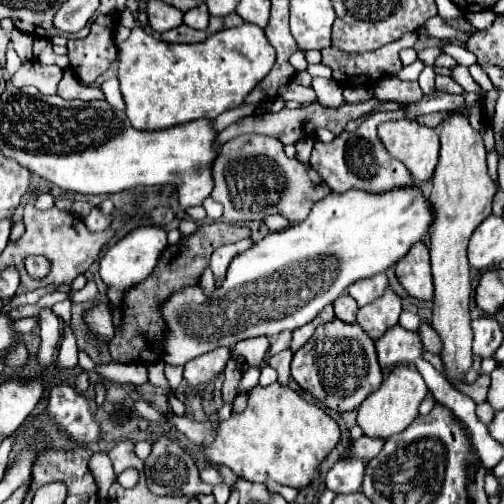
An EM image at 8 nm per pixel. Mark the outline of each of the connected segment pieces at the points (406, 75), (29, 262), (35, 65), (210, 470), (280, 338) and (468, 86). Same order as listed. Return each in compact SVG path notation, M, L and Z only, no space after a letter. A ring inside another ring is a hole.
M416 60L416 63L404 67L396 77L398 77L398 79L404 79L404 81L414 81L414 79L418 79L418 75L420 75L422 69L424 69L422 61Z
M26 257L26 259L24 259L24 267L26 267L26 271L28 271L34 279L40 279L40 277L44 277L44 275L48 273L48 263L46 263L46 259L42 259L42 257Z
M36 59L24 63L12 77L14 87L34 85L44 95L54 95L62 79L62 69L56 65L40 65Z
M206 467L206 469L202 469L200 471L200 477L202 477L202 481L204 483L208 483L208 485L218 485L218 483L222 483L224 479L222 479L222 475L220 475L220 471L218 469L214 469L214 467Z
M284 331L284 333L276 335L272 339L272 347L270 347L270 351L268 351L266 357L272 357L272 355L284 351L284 349L290 349L290 341L292 341L292 331Z
M462 65L454 67L454 71L452 71L452 79L454 79L456 83L460 83L460 85L464 87L464 91L466 91L466 93L474 91L474 93L482 95L482 87L472 79L472 75L470 75L468 67L462 67Z

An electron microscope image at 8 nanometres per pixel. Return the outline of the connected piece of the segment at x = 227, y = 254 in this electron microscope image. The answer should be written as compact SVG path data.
M242 239L242 241L238 241L238 243L222 245L222 247L218 247L218 249L212 253L210 269L212 269L212 273L214 273L216 283L220 283L220 281L226 277L226 269L228 269L228 265L230 265L230 261L232 261L238 253L242 253L242 251L246 251L246 249L250 249L250 247L252 247L252 239Z

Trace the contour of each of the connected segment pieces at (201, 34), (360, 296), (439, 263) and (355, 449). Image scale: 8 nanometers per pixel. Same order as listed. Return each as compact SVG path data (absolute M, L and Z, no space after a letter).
M180 25L176 29L162 33L162 41L166 41L166 43L198 43L204 39L206 39L206 31L190 29L186 25Z
M382 273L382 275L374 275L370 279L362 279L354 285L350 285L348 295L354 297L360 307L364 307L364 305L372 303L374 299L378 299L388 287L390 287L388 277L386 277L386 273Z
M450 111L448 117L440 123L438 135L442 137L442 151L432 175L432 195L430 195L430 201L434 201L434 211L438 215L438 219L434 219L434 227L430 227L430 261L432 261L432 275L434 275L432 327L438 331L444 343L442 361L446 367L446 375L464 381L464 373L472 367L472 327L470 327L470 311L468 311L470 265L466 257L466 247L474 229L492 213L492 199L498 191L498 185L490 179L486 169L486 149L484 149L482 135L472 129L466 115Z
M362 435L360 439L356 439L356 441L350 443L348 451L350 451L354 457L364 459L364 461L368 463L370 459L374 459L374 457L380 453L382 447L384 447L384 441L382 441L382 439L370 439L370 437Z

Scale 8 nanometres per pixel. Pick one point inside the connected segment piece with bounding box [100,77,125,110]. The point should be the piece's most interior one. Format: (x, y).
(111, 90)

